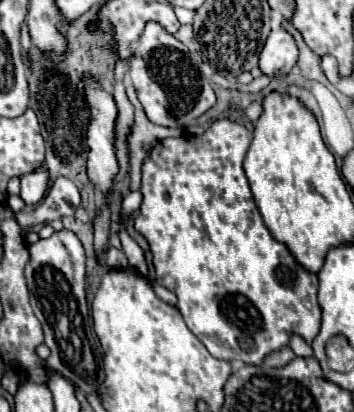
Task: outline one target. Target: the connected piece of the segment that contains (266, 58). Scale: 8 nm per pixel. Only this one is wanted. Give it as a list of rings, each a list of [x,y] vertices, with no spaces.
[[[274,29],[262,51],[260,51],[260,69],[264,75],[282,79],[298,61],[298,49],[292,35],[284,29]]]

